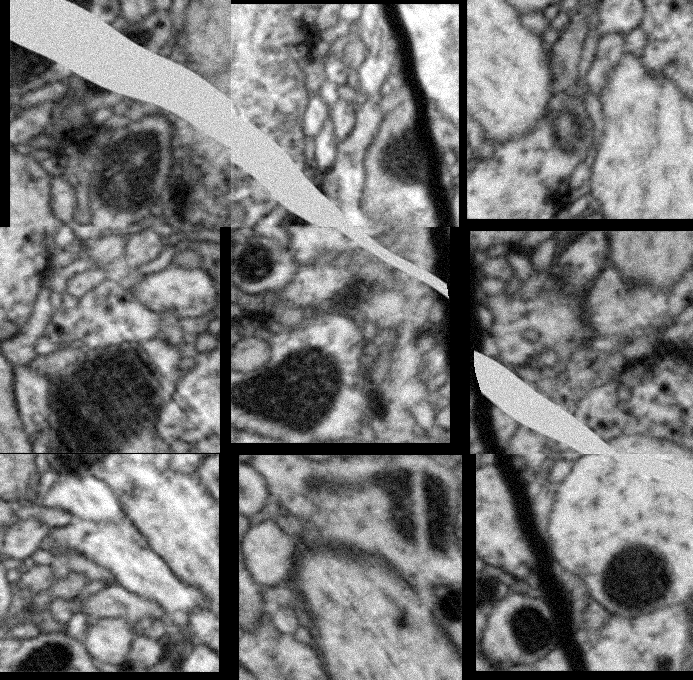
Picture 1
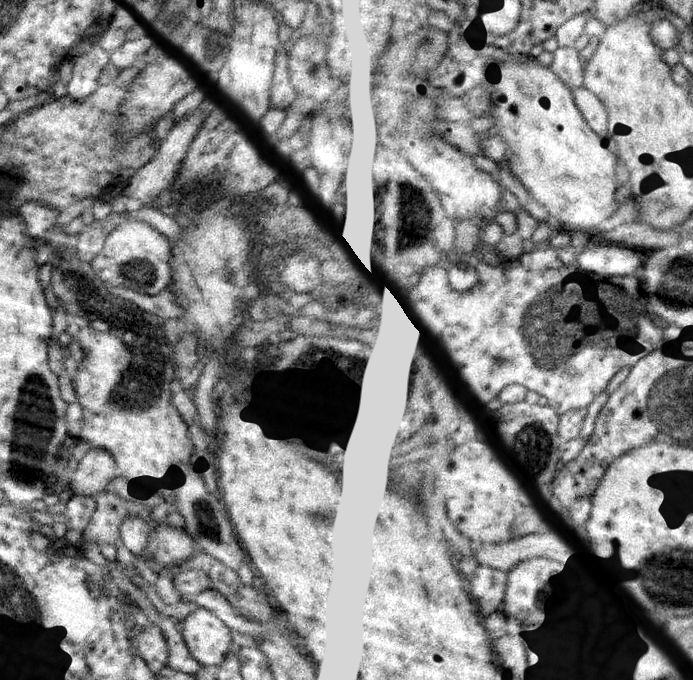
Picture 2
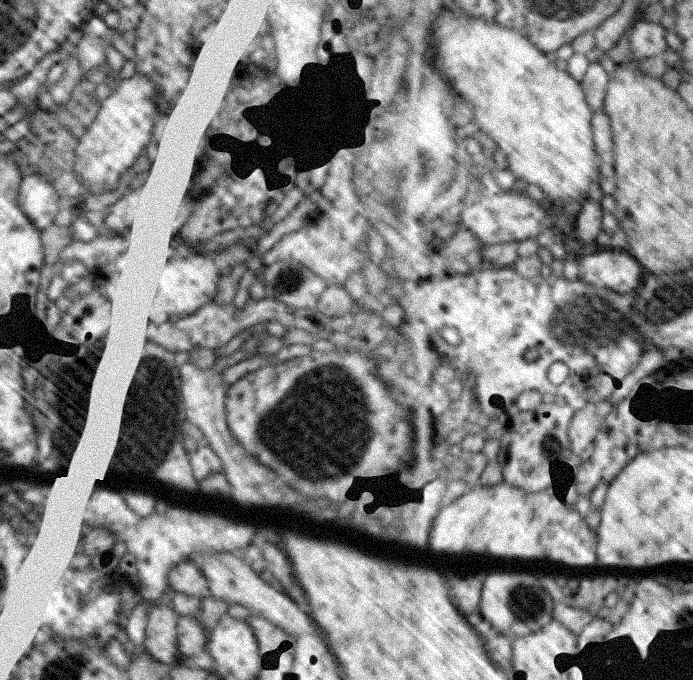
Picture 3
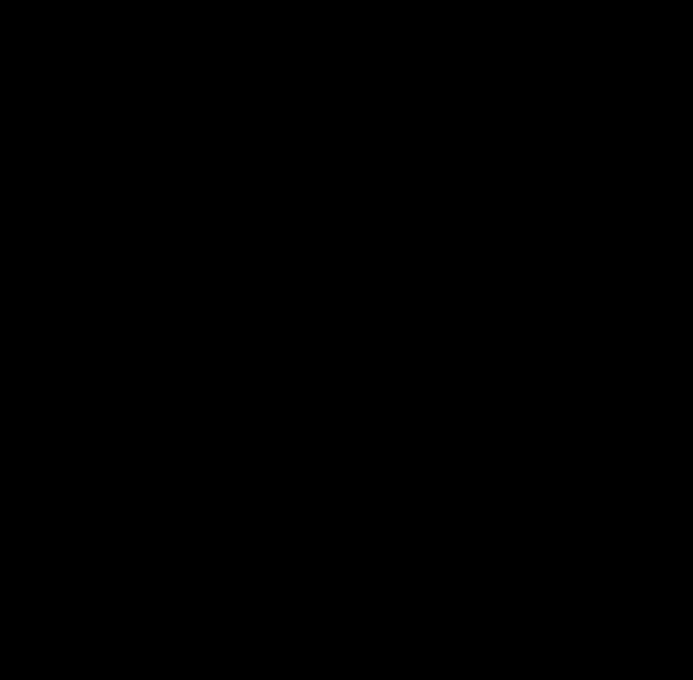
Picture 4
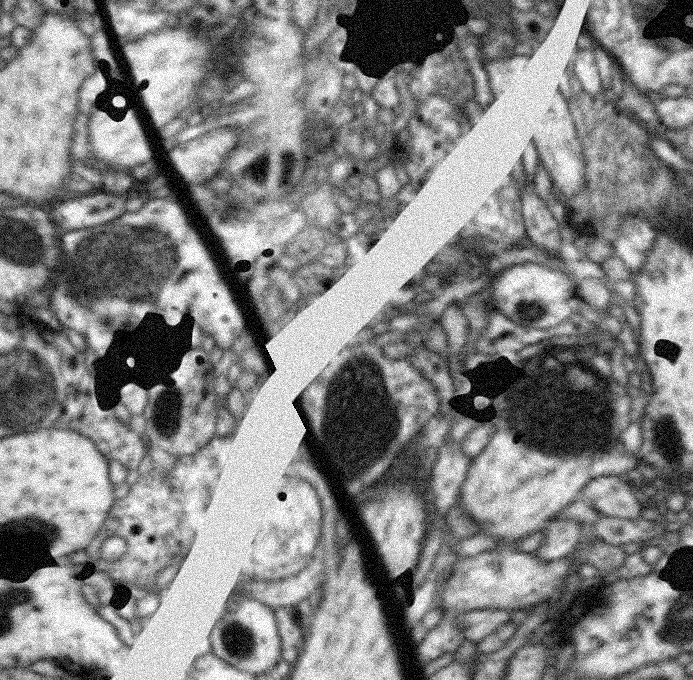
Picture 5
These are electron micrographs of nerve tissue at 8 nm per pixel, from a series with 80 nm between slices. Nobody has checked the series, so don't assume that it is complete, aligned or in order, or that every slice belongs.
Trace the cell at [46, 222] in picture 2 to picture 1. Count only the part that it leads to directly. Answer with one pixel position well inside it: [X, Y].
[63, 203]

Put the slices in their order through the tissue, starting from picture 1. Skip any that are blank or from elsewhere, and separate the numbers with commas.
1, 3, 5, 2

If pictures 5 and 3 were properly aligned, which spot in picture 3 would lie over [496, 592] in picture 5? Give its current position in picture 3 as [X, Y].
[189, 541]

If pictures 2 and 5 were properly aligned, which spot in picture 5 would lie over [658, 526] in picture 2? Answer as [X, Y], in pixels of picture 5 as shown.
[39, 499]

